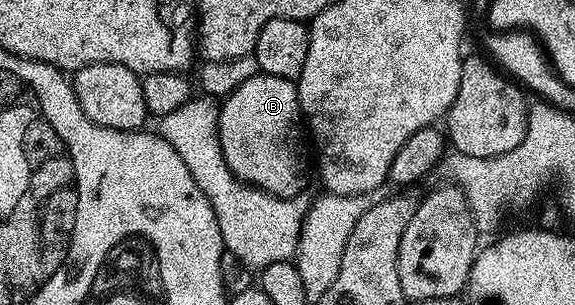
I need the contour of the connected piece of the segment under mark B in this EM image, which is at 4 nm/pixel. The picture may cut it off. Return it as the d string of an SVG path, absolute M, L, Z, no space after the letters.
M258 73L243 81L220 104L218 137L226 163L243 182L282 199L306 190L309 149L299 90L292 80Z

